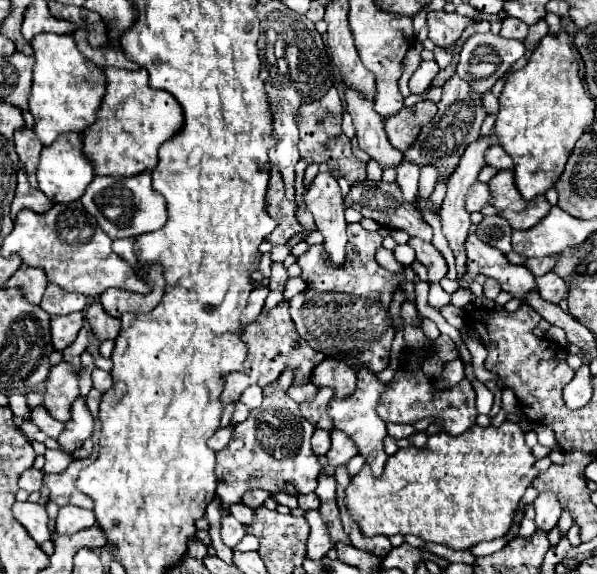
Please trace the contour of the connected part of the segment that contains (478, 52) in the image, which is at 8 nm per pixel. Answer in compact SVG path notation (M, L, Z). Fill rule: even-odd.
M492 32L474 34L462 46L456 74L464 82L468 82L470 88L474 88L474 92L478 92L482 96L492 90L496 80L502 78L510 70L510 66L524 56L524 52L526 52L526 48L518 40L506 40L502 36L494 36ZM484 62L496 64L496 72L490 74L488 78L478 78L474 74L474 66L484 64Z

